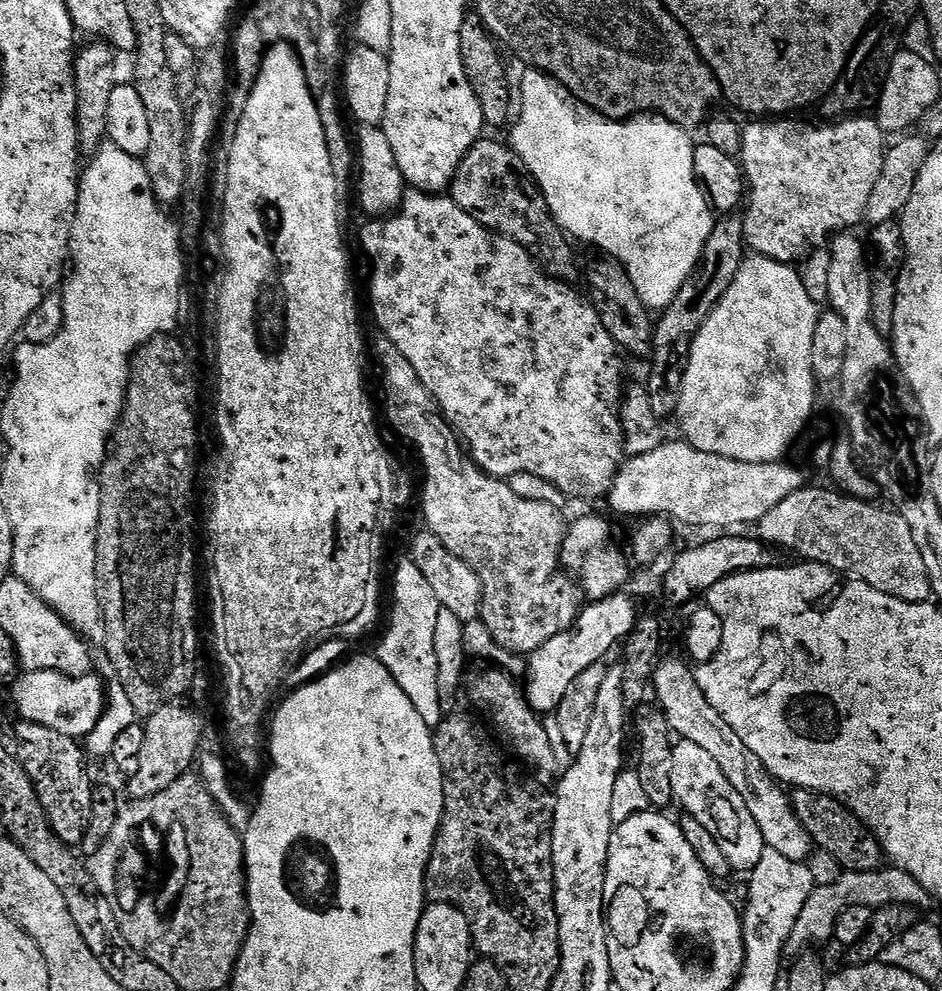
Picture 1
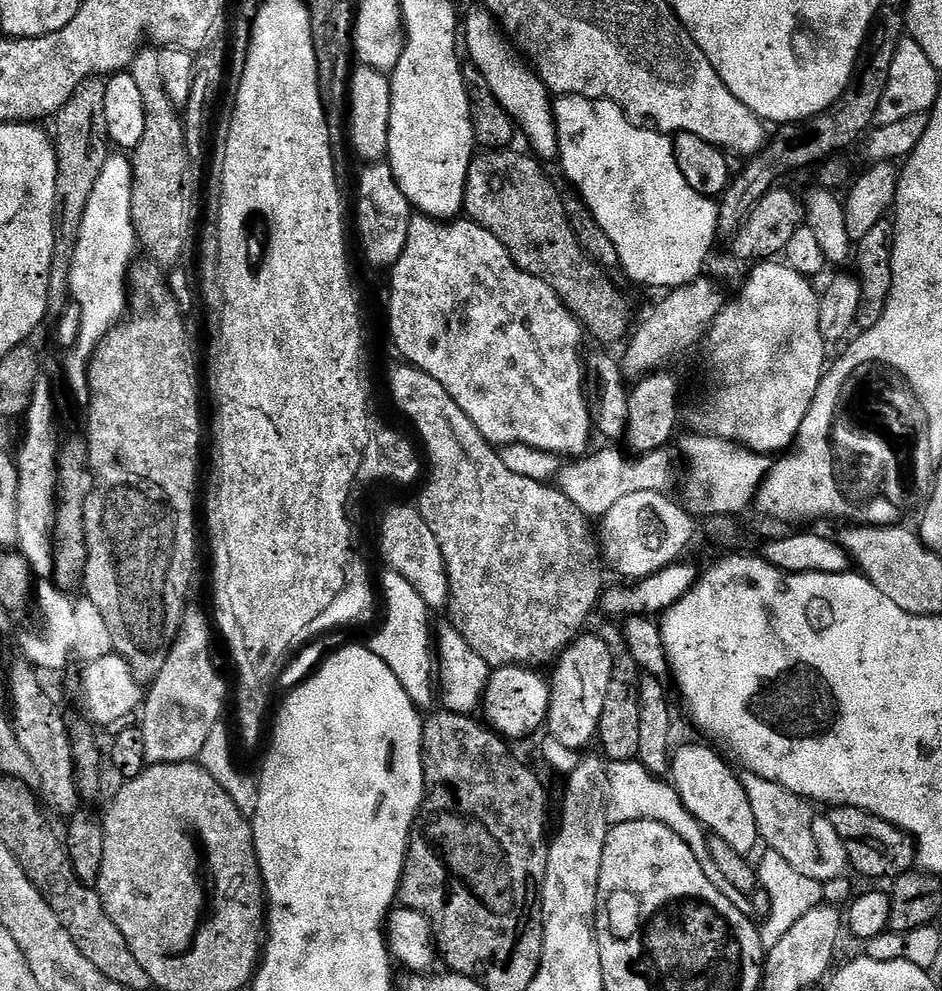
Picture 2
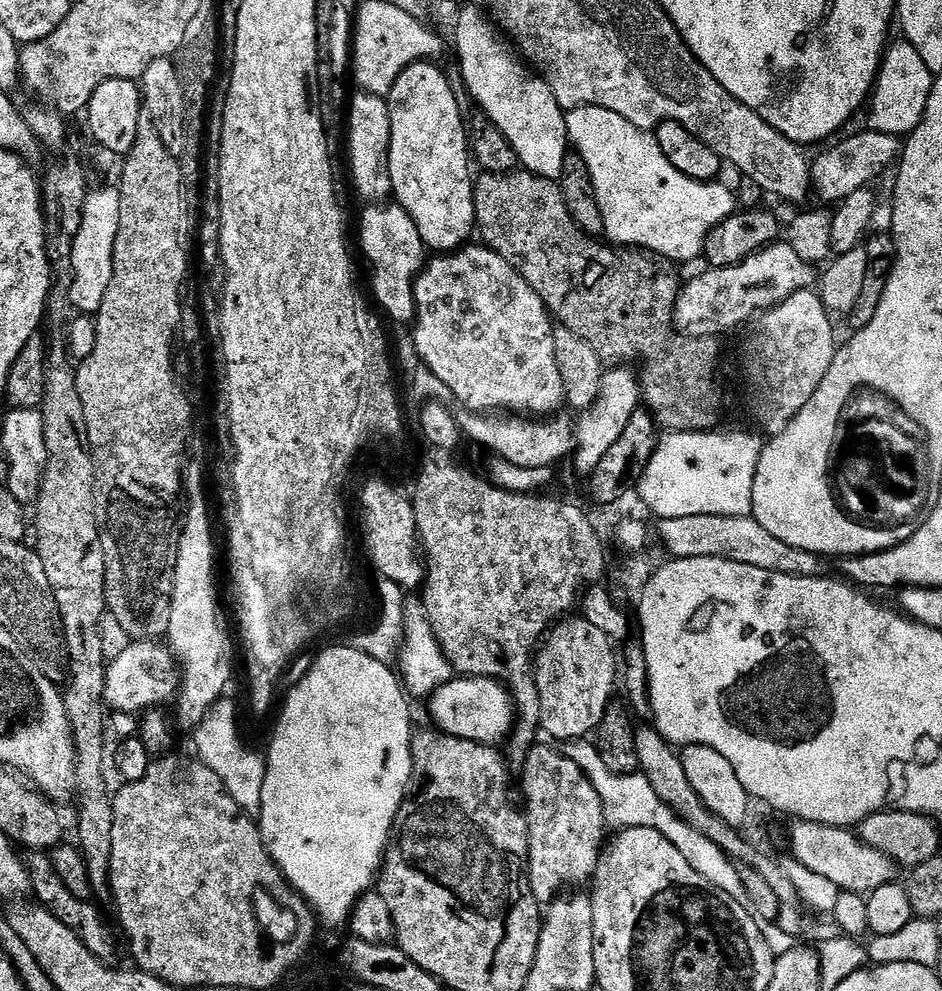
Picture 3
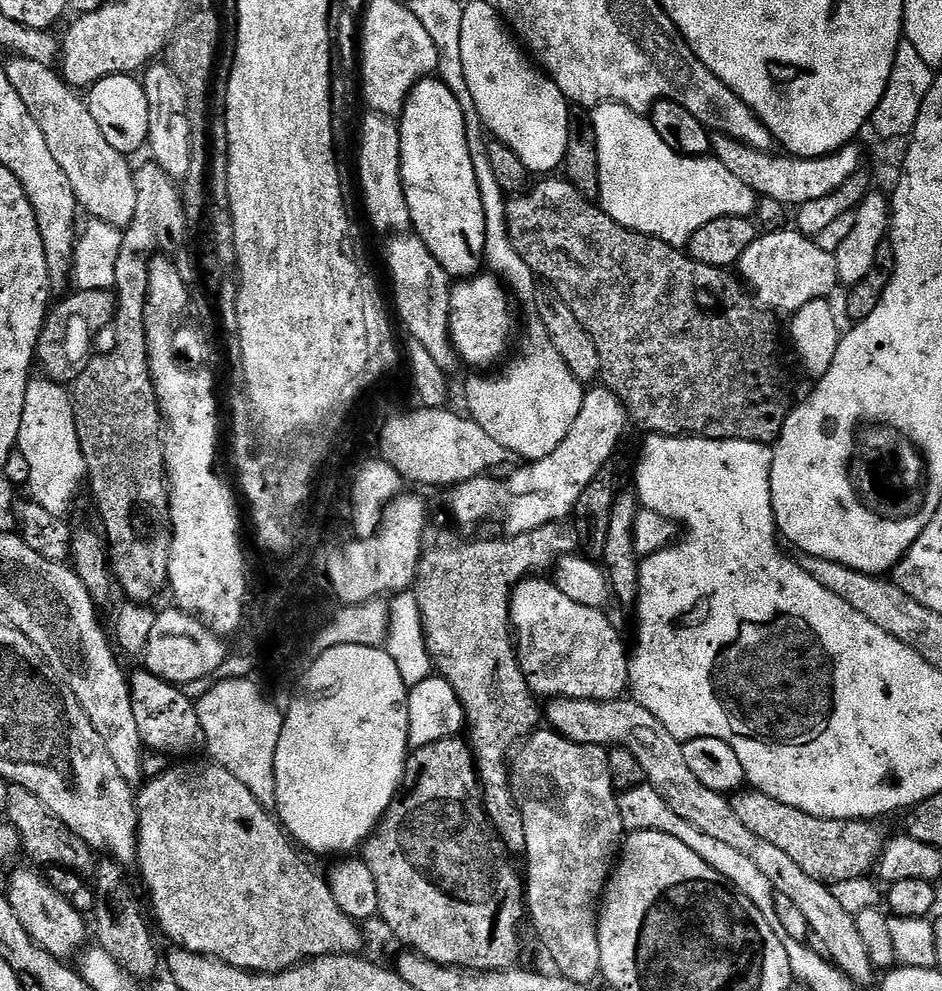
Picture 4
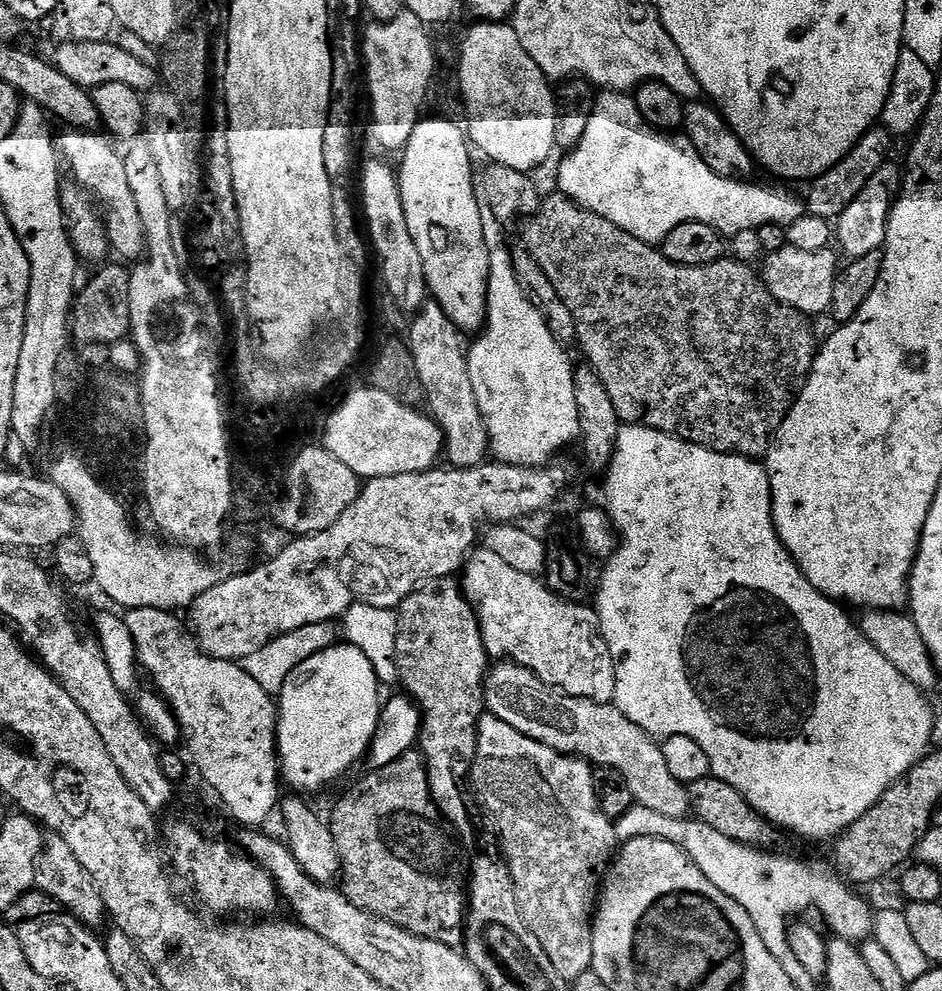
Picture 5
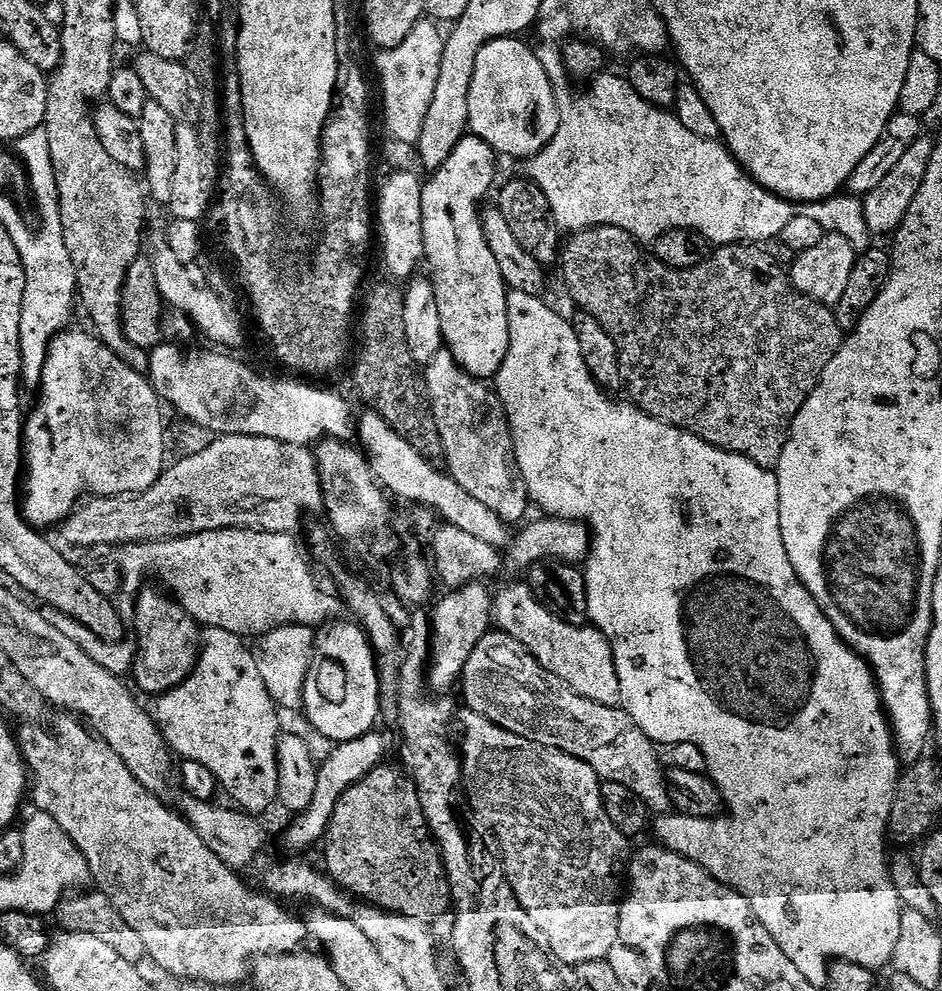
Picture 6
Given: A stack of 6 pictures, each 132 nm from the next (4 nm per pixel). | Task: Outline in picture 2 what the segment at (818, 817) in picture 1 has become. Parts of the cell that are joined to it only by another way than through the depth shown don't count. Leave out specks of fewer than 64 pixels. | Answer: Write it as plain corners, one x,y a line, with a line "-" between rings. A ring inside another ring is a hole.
851,806
829,811
826,817
833,824
842,840
842,845
846,848
852,872
861,872
872,880
884,880
887,876
895,878
913,871
917,863
916,845
912,837
898,826
886,822
881,816
867,812
864,808

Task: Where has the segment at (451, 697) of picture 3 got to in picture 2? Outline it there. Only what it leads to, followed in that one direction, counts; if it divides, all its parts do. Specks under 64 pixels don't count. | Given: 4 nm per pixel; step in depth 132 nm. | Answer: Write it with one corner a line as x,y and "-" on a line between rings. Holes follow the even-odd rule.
508,665
491,673
482,708
486,710
487,725
504,739
528,736
547,723
551,683
537,672
537,669
528,666

